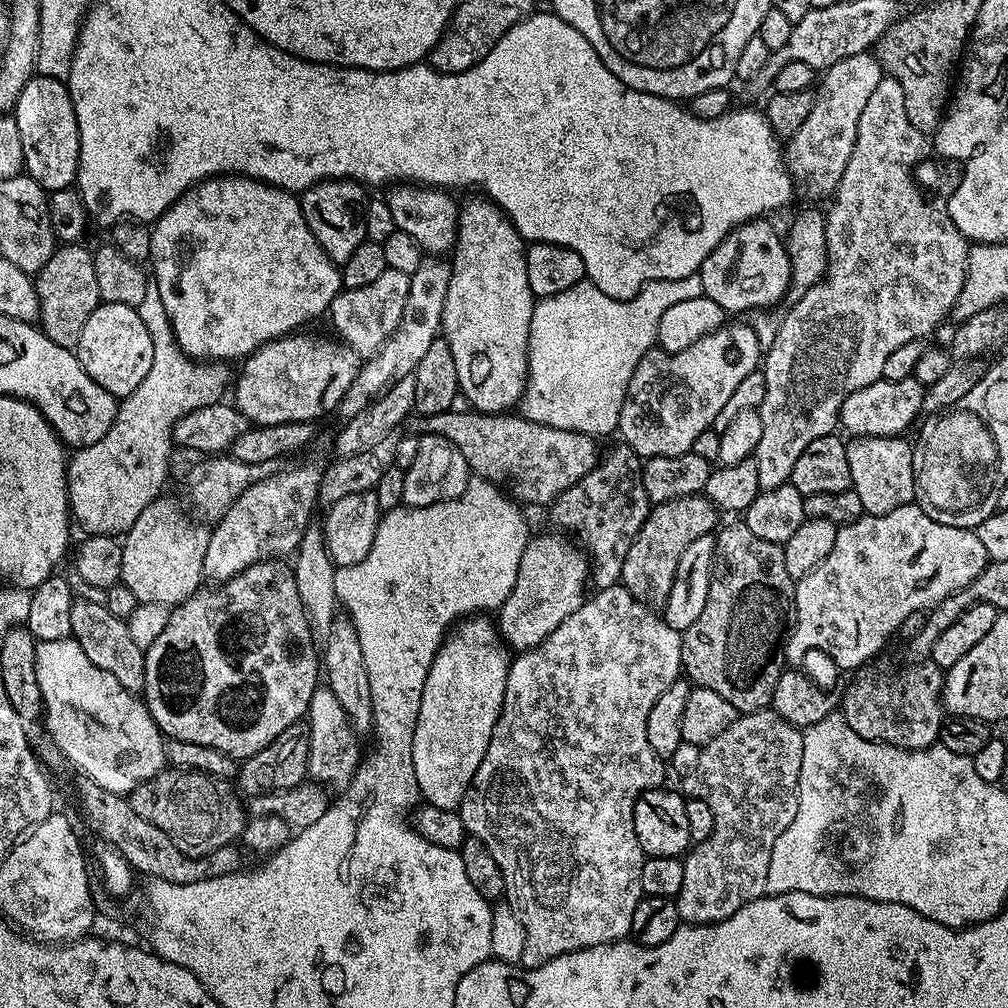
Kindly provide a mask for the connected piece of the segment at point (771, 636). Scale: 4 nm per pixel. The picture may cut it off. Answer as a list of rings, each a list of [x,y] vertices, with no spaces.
[[[743,522],[726,525],[721,532],[715,533],[715,537],[716,557],[712,559],[706,606],[698,622],[694,622],[694,626],[682,634],[682,672],[695,687],[709,688],[714,690],[714,694],[722,694],[722,698],[735,701],[736,694],[767,664],[776,647],[779,644],[781,647],[794,612],[796,586],[786,570],[783,547],[758,538],[758,534],[754,534],[754,530],[747,528]]]

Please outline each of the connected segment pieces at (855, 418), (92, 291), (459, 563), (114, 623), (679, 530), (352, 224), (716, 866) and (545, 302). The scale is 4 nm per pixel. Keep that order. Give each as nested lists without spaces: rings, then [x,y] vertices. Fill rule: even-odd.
[[[915,375],[901,380],[882,378],[870,386],[862,386],[862,390],[854,390],[854,394],[850,394],[846,402],[842,402],[839,427],[845,428],[852,438],[900,436],[912,423],[917,423],[916,415],[924,412],[925,391],[925,385],[920,384]]]
[[[80,242],[61,243],[50,262],[46,262],[46,266],[42,266],[42,270],[34,276],[42,331],[63,348],[75,349],[82,326],[86,326],[86,318],[90,318],[90,314],[94,314],[96,307],[102,303],[98,294],[98,278],[94,275],[94,258],[92,252],[83,246]]]
[[[472,478],[468,489],[457,500],[425,508],[401,506],[383,513],[370,554],[354,566],[336,568],[336,598],[339,607],[344,607],[352,619],[351,627],[362,648],[366,674],[370,678],[372,727],[376,736],[374,751],[378,754],[393,756],[398,750],[401,754],[411,753],[422,686],[445,636],[461,618],[485,613],[486,608],[499,610],[518,578],[522,550],[526,550],[530,531],[520,513],[521,505],[515,499],[507,500],[496,488],[499,487],[495,483]]]
[[[73,599],[70,610],[71,639],[82,646],[86,658],[94,662],[106,674],[114,674],[126,691],[140,694],[144,691],[144,649],[134,646],[134,638],[130,638],[127,623],[116,617],[107,609],[106,604],[99,604],[82,599]]]
[[[671,500],[665,504],[655,505],[649,511],[642,530],[636,541],[626,554],[626,562],[620,575],[624,587],[634,594],[643,604],[662,606],[668,601],[670,586],[674,586],[674,574],[678,570],[678,562],[682,558],[682,550],[694,542],[694,538],[705,535],[709,531],[704,520],[688,520],[692,516],[691,503]]]
[[[329,178],[311,184],[299,197],[300,209],[306,218],[306,226],[310,226],[310,234],[314,234],[318,246],[322,246],[322,250],[337,266],[344,265],[350,258],[350,254],[354,254],[354,250],[358,250],[358,246],[365,243],[364,205],[366,195],[364,196],[363,191],[365,192],[365,189],[357,181],[347,178]]]
[[[771,710],[765,712],[748,712],[737,715],[736,720],[722,732],[718,738],[714,738],[708,744],[699,749],[696,756],[696,765],[688,772],[688,777],[684,780],[682,792],[685,797],[701,800],[710,806],[710,811],[714,813],[714,834],[710,834],[708,840],[701,840],[683,857],[684,873],[682,874],[682,890],[680,895],[675,897],[676,909],[681,921],[685,925],[693,924],[717,924],[719,920],[729,920],[743,904],[748,904],[751,900],[757,900],[759,896],[766,892],[766,870],[770,870],[770,854],[774,850],[774,842],[778,842],[778,834],[794,822],[794,814],[798,814],[798,774],[802,770],[802,744],[804,733],[801,729],[795,728],[790,722],[786,722],[779,714]]]
[[[699,275],[687,276],[685,280],[651,280],[647,286],[636,296],[631,296],[629,300],[619,300],[618,298],[610,298],[610,294],[602,294],[602,290],[598,290],[598,286],[592,283],[591,280],[585,278],[577,282],[574,286],[570,286],[568,290],[562,290],[560,294],[553,296],[541,296],[533,303],[532,317],[530,318],[530,338],[528,339],[528,387],[524,390],[524,400],[528,404],[527,411],[532,414],[540,414],[536,412],[604,412],[604,424],[608,428],[615,429],[620,422],[620,415],[622,414],[622,402],[626,398],[626,390],[630,386],[630,378],[634,378],[634,370],[638,366],[638,362],[642,362],[642,358],[651,348],[656,344],[656,331],[658,330],[658,322],[662,318],[662,314],[666,314],[666,310],[670,310],[670,306],[674,306],[674,302],[682,302],[686,298],[698,298],[702,295],[700,287]]]

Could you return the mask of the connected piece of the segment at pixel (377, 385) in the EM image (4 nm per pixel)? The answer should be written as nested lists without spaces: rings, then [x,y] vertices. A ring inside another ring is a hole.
[[[424,258],[420,265],[409,275],[409,296],[398,321],[397,329],[390,334],[388,340],[372,356],[360,365],[360,373],[353,375],[348,381],[348,388],[342,394],[338,412],[350,421],[366,406],[378,402],[382,394],[392,392],[399,380],[404,380],[415,373],[418,362],[426,355],[430,342],[434,342],[442,332],[442,310],[446,306],[446,290],[450,286],[452,265],[444,258]]]

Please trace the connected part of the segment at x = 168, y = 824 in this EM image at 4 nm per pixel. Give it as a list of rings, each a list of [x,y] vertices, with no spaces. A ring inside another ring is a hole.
[[[172,766],[145,784],[138,785],[133,792],[127,793],[126,798],[134,814],[158,826],[158,830],[162,830],[162,834],[166,834],[170,842],[182,850],[182,854],[201,856],[210,854],[210,850],[218,846],[239,841],[244,835],[245,805],[244,808],[240,805],[241,797],[234,791],[233,785],[219,778],[216,774],[185,771]]]

